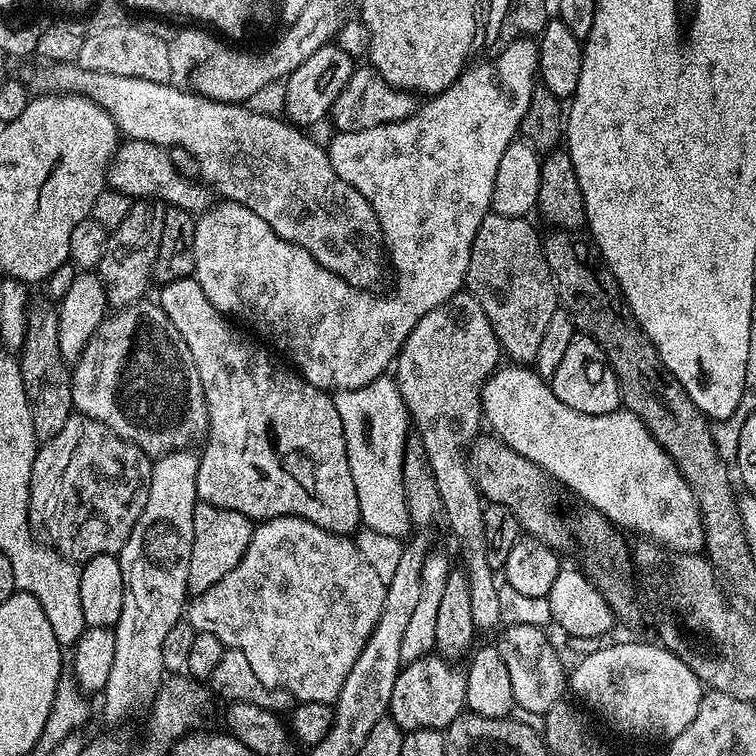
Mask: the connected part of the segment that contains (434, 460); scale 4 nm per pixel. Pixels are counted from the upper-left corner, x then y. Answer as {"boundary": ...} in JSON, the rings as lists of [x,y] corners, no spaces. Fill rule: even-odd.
{"boundary":[[[461,290],[417,322],[394,361],[394,379],[402,394],[402,402],[408,408],[411,423],[415,431],[416,428],[420,431],[418,438],[428,454],[428,466],[436,479],[443,519],[448,519],[449,530],[460,539],[460,552],[464,555],[462,567],[470,578],[470,607],[474,626],[480,634],[492,631],[495,633],[501,627],[502,617],[498,602],[498,576],[490,570],[486,562],[486,534],[482,526],[484,504],[472,478],[469,453],[466,450],[471,447],[482,428],[480,393],[484,382],[496,371],[501,360],[500,339],[496,337],[494,326],[490,326],[490,318],[486,318],[482,306],[469,292]]]}

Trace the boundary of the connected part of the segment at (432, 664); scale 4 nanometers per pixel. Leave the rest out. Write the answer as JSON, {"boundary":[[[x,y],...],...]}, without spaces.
{"boundary":[[[429,654],[409,660],[403,665],[394,678],[394,690],[390,694],[390,706],[387,715],[404,733],[414,730],[430,730],[431,728],[446,729],[454,718],[458,718],[465,711],[466,678],[465,669],[449,662],[439,654]]]}

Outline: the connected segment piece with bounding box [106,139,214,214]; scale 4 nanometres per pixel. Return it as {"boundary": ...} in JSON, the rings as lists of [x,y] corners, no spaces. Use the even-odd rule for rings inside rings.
{"boundary":[[[125,139],[121,143],[116,149],[112,165],[108,167],[106,184],[111,191],[121,192],[133,198],[162,200],[169,208],[181,208],[193,214],[207,212],[214,203],[213,197],[208,197],[209,189],[199,179],[178,174],[169,156],[169,149],[145,140]]]}

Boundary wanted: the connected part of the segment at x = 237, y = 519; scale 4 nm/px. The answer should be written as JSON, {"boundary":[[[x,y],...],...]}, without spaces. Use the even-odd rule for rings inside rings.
{"boundary":[[[203,502],[194,506],[194,546],[190,550],[189,593],[199,594],[210,590],[214,582],[222,582],[222,578],[226,578],[226,574],[230,574],[230,570],[242,562],[242,554],[246,554],[246,546],[250,546],[253,527],[253,521],[234,510]]]}

